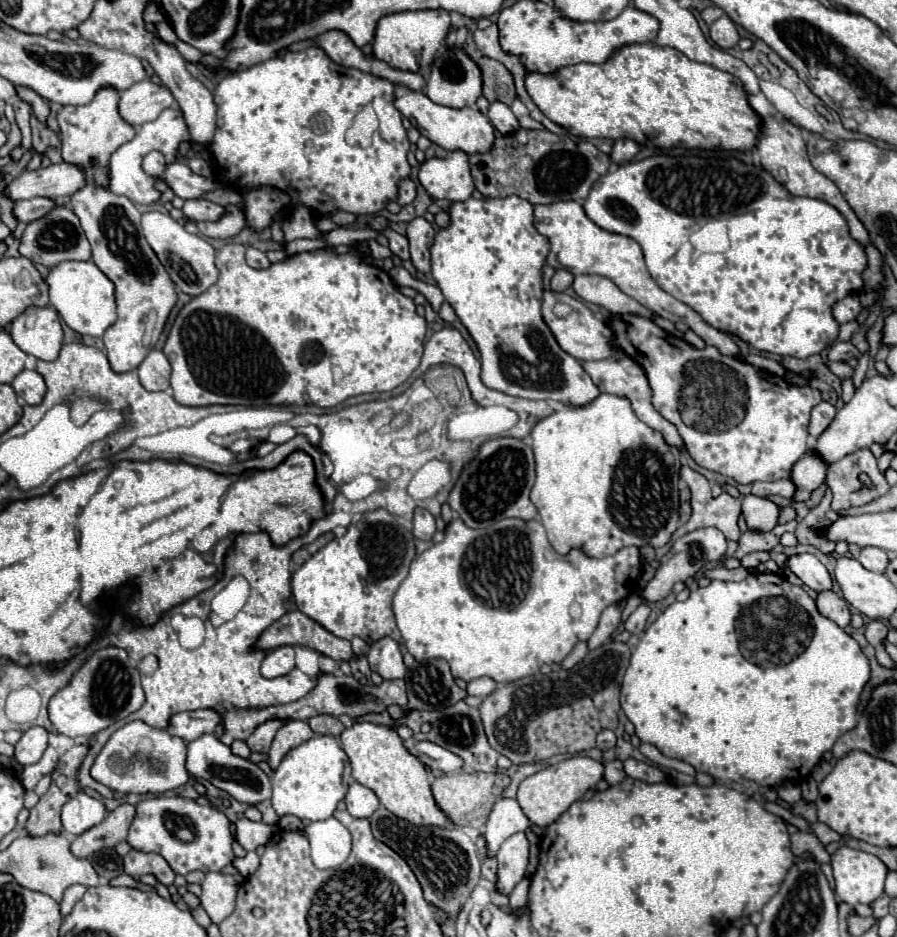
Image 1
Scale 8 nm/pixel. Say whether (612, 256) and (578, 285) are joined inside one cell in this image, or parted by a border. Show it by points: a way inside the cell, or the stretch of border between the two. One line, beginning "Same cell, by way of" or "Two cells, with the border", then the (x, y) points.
Two cells, with the border (574, 276), (585, 274), (605, 276), (605, 278), (609, 278), (611, 282), (614, 282), (621, 292), (637, 300), (639, 304), (650, 308), (656, 315)

